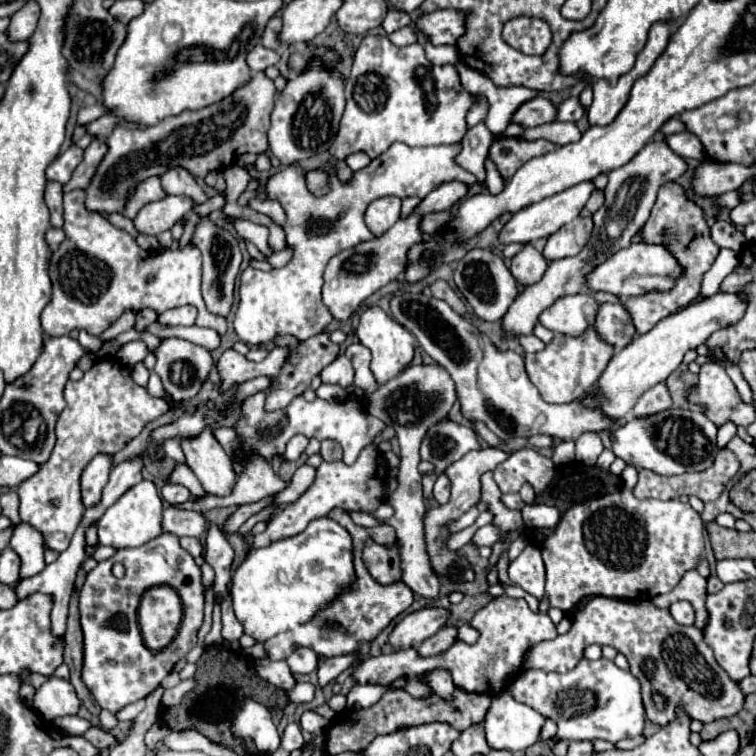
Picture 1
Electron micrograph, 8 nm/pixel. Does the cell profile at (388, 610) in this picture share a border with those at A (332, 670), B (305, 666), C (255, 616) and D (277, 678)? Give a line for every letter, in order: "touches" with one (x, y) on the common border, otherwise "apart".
A: touches (341, 654)
B: touches (304, 646)
C: touches (334, 599)
D: touches (275, 660)

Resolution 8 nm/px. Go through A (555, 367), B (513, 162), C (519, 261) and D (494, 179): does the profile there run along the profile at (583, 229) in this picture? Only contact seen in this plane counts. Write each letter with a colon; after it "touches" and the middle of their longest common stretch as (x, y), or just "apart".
A: apart
B: apart
C: touches (543, 256)
D: apart

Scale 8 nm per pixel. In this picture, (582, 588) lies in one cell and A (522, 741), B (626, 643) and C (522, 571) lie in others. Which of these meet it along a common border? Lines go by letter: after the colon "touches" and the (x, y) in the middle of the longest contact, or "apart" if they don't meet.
A: apart
B: touches (611, 597)
C: touches (544, 569)

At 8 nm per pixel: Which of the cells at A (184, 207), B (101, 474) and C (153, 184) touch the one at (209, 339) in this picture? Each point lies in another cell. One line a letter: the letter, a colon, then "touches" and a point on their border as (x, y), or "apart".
A: apart
B: apart
C: apart

